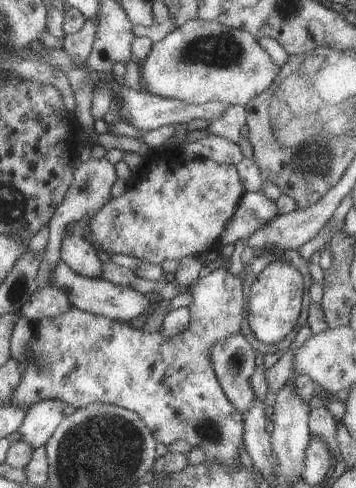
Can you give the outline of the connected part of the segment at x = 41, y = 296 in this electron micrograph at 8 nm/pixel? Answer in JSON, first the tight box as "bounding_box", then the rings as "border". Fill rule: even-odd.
{"bounding_box":[22,285,73,323],"border":[[[49,285],[37,291],[37,294],[25,305],[22,314],[37,323],[45,318],[63,316],[73,307],[67,290]]]}

